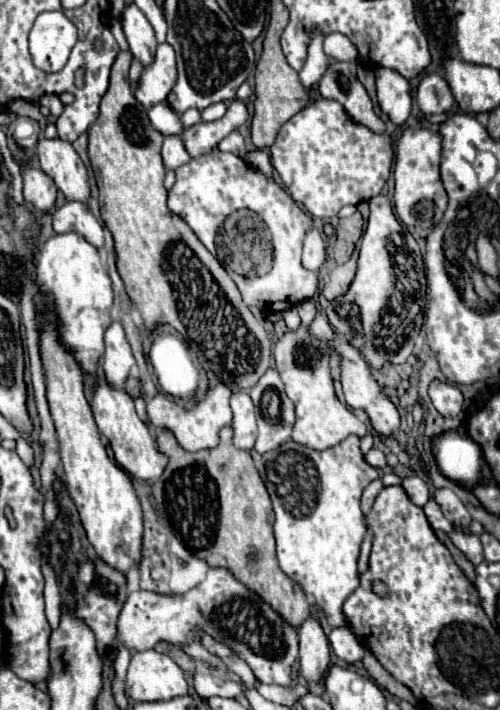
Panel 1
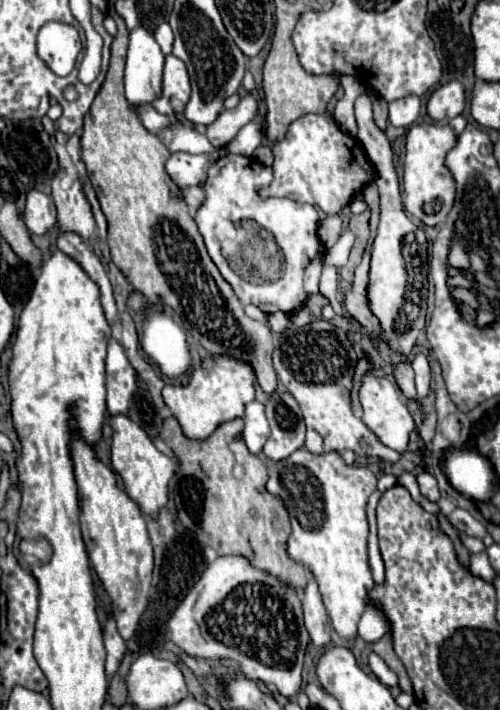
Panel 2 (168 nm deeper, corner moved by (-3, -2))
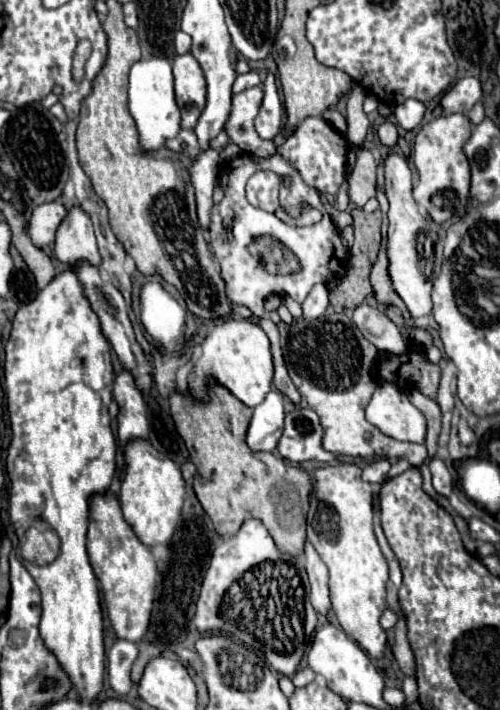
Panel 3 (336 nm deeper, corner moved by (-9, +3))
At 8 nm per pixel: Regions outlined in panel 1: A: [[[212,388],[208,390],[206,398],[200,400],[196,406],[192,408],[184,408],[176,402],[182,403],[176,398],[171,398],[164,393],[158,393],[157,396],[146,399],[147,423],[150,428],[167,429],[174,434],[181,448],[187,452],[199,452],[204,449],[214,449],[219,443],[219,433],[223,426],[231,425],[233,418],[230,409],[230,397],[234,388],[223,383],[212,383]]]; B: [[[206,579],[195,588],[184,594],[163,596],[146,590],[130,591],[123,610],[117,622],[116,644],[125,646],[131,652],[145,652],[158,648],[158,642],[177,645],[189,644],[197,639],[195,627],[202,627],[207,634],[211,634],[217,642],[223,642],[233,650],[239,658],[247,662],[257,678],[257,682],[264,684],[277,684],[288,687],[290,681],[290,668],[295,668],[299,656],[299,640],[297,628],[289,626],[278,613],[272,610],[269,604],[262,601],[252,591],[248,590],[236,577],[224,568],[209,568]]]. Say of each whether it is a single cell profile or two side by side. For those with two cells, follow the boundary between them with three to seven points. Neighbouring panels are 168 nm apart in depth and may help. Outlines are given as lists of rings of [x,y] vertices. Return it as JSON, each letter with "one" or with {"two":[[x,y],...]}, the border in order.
{"A":"one","B":"one"}

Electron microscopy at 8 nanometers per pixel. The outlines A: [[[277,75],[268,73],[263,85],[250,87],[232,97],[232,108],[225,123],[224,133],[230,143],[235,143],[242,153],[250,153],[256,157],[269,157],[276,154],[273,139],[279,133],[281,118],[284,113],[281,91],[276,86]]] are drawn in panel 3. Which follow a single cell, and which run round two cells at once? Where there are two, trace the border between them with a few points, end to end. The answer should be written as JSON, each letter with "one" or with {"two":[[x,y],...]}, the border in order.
{"A":{"two":[[263,85],[263,96],[258,112],[253,120],[253,128],[261,138],[272,140]]}}

